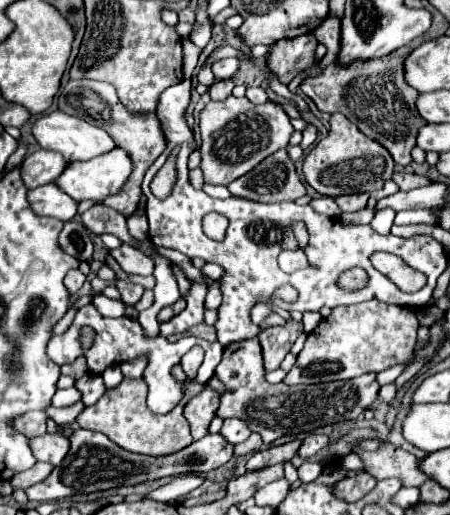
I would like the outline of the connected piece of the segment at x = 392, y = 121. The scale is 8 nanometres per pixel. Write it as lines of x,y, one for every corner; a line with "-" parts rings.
406,45
386,57
354,61
350,65
332,61
322,73
306,77
306,95
314,99
324,113
342,113
348,117
366,137
384,145
396,165
404,167
412,163
410,151
416,145
418,129
426,125
416,109
416,99
420,93
404,79
404,59
412,49
414,45

